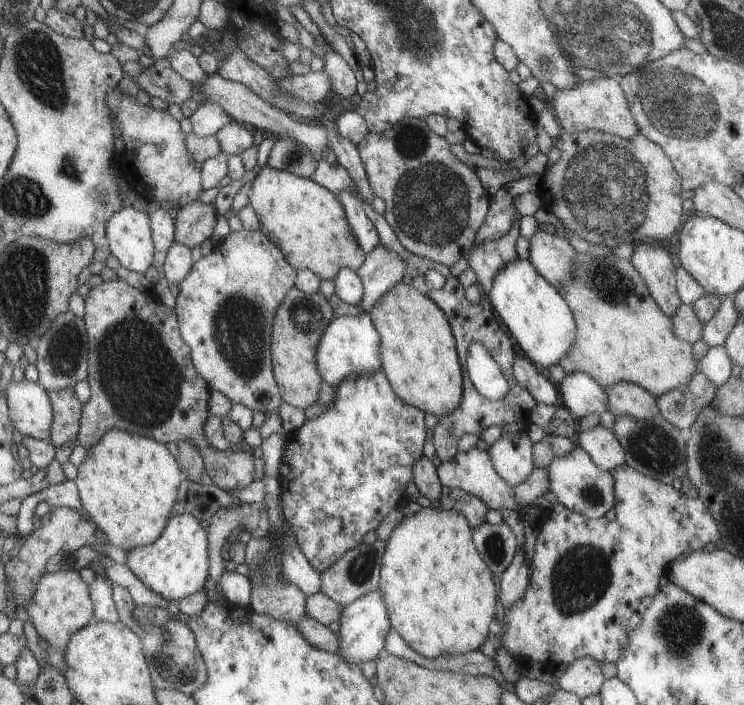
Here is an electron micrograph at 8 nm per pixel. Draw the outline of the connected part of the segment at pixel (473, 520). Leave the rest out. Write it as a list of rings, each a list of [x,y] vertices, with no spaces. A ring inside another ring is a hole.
[[[443,486],[436,504],[442,510],[454,510],[464,514],[469,520],[470,526],[474,526],[474,528],[478,528],[486,522],[485,516],[489,510],[482,498],[465,490],[448,488],[448,486]]]

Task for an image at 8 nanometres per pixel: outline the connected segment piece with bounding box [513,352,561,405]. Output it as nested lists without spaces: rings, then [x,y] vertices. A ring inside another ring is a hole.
[[[521,352],[513,362],[513,374],[518,384],[529,390],[537,402],[554,405],[561,403],[558,385],[550,382],[548,374],[534,365]]]

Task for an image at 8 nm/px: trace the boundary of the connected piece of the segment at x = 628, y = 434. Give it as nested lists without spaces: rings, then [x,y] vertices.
[[[661,414],[652,420],[636,420],[632,416],[619,415],[611,431],[618,438],[620,446],[624,448],[625,463],[636,472],[640,472],[642,476],[667,485],[672,485],[674,480],[686,476],[686,433],[668,422]]]

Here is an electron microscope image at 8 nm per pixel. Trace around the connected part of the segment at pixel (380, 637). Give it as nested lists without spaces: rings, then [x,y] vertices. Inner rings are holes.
[[[372,590],[364,596],[360,596],[356,602],[345,606],[343,610],[339,620],[338,638],[340,638],[340,646],[338,646],[338,655],[342,655],[346,662],[352,662],[356,666],[374,660],[387,647],[386,638],[392,627],[382,594],[379,590]]]

